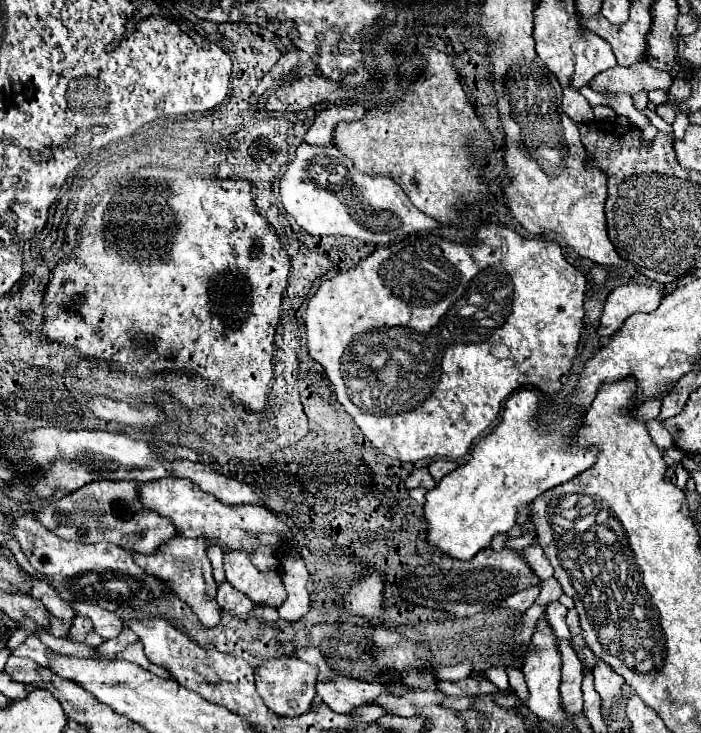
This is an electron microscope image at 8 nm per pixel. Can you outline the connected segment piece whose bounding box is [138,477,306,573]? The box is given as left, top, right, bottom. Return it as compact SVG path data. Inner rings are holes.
M166 477L158 481L148 481L138 487L140 493L140 503L144 509L156 511L162 517L168 517L178 535L186 535L192 539L204 537L210 539L210 543L220 545L226 553L228 551L244 551L250 555L252 563L256 565L258 571L268 573L268 571L280 571L282 563L288 557L294 557L292 547L288 541L294 539L294 533L306 533L306 523L298 517L286 517L282 513L276 513L264 505L240 505L240 507L228 507L220 503L214 495L204 493L200 487L192 485L188 479L178 479L178 477ZM260 533L274 533L282 539L278 545L264 545L260 543L258 535Z

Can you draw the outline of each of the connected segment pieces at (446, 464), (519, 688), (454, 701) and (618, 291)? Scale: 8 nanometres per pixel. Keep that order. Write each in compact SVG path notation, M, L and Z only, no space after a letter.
M438 459L438 461L432 461L428 465L428 469L430 469L434 481L440 481L444 475L448 475L448 473L452 473L456 469L456 463L454 461L446 461L446 459Z
M509 666L506 668L506 672L509 677L511 688L515 691L518 697L522 699L522 702L525 703L528 699L528 688L522 671Z
M448 697L444 703L448 707L456 707L456 711L466 711L466 709L472 707L474 697Z
M646 285L616 287L606 299L598 335L602 337L614 335L630 315L640 311L652 313L654 309L658 309L660 301L662 301L662 291L656 287L646 287Z

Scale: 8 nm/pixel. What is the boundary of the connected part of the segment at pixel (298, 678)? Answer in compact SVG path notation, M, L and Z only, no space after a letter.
M274 657L266 659L258 669L256 669L256 691L266 703L270 711L276 715L284 717L298 717L304 711L310 709L312 699L314 699L314 685L318 677L318 669L314 665L308 665L300 661L298 657Z

